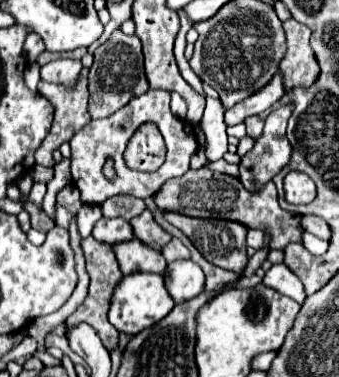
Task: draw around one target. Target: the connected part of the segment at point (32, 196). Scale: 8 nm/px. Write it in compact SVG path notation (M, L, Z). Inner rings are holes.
M35 181L35 183L33 183L33 189L31 189L31 193L29 193L29 201L41 207L41 201L43 201L43 197L45 197L45 191L47 191L47 185L41 183L41 181Z

